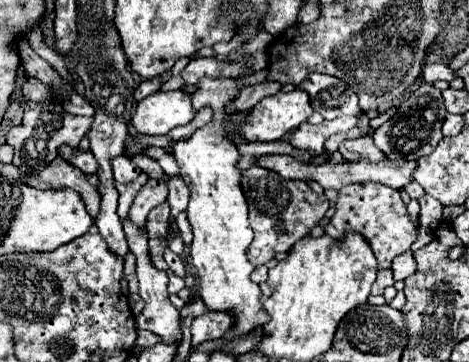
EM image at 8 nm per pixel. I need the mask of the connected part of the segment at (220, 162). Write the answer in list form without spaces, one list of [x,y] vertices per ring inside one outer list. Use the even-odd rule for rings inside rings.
[[[202,79],[198,83],[198,91],[192,95],[192,105],[196,111],[210,105],[214,117],[190,139],[174,145],[174,157],[180,165],[180,175],[192,191],[186,211],[194,233],[190,245],[190,263],[196,267],[200,279],[198,293],[208,311],[232,313],[234,325],[224,335],[228,341],[268,323],[268,313],[260,305],[260,287],[250,279],[254,265],[246,259],[246,247],[252,243],[254,233],[248,225],[248,205],[244,193],[240,191],[242,171],[236,169],[240,153],[236,145],[226,137],[226,123],[230,123],[234,117],[226,115],[224,105],[234,99],[240,89],[242,85],[238,85],[238,79]]]

